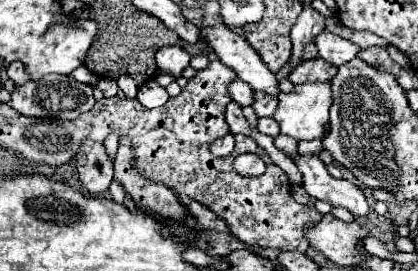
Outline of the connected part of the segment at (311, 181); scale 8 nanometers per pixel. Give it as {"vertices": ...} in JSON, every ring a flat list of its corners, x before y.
{"vertices":[[315,153,295,155,293,163,301,171,303,187,311,197,323,199,323,201,331,203,333,207,345,207,355,217,367,215,369,203,365,199,365,193,345,179,331,177,327,167,319,159,319,155,315,155]]}

